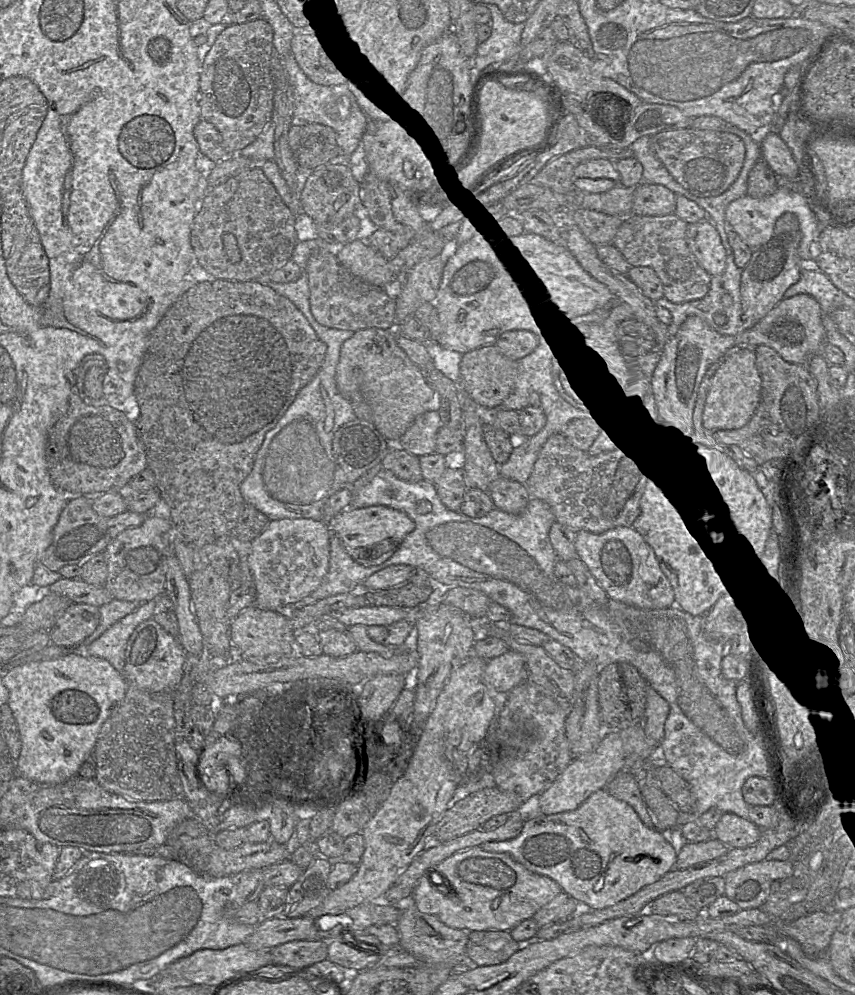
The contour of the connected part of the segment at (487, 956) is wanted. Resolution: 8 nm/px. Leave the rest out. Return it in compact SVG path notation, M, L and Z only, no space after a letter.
M471 931L466 953L478 966L499 965L507 961L521 946L508 931Z

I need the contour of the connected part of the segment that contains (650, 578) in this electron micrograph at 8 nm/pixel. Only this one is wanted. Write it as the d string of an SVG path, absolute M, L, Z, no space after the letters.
M616 527L601 534L578 531L575 549L609 599L647 610L677 606L674 589L661 568L660 560L633 527Z

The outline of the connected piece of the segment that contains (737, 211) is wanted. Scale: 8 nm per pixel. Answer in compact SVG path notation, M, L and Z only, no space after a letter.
M779 186L770 196L764 198L753 198L744 195L732 201L726 208L725 219L733 229L752 249L759 248L770 240L773 235L774 224L777 218L785 212L796 215L801 231L801 240L798 247L798 255L802 260L811 260L810 245L815 238L818 228L818 220L810 208L807 199L798 191L793 191L785 186Z

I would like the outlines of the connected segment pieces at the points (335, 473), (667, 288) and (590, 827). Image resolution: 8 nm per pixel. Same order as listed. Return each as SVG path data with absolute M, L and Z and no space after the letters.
M320 238L297 242L290 260L303 270L303 274L293 282L269 282L266 285L289 299L304 315L319 339L327 345L325 358L318 372L298 392L274 428L266 433L256 454L252 471L240 486L246 504L255 506L270 521L300 518L324 521L327 499L338 490L349 487L344 471L334 457L332 442L335 432L342 425L357 419L351 403L340 394L336 384L341 346L354 332L328 328L318 323L310 309L308 278L305 274L307 261L315 250L325 249L336 255L338 247Z
M630 214L624 217L612 243L632 267L653 269L662 283L663 298L674 304L703 298L709 290L711 281L711 276L698 264L687 244L687 225L675 214L665 216Z
M600 789L573 811L540 814L526 820L517 837L507 841L489 841L481 846L487 851L509 854L531 872L551 878L580 904L581 909L599 910L627 899L671 871L675 867L679 844L683 842L686 841L680 837L678 828L667 835L646 827L630 805L615 798L606 789Z

